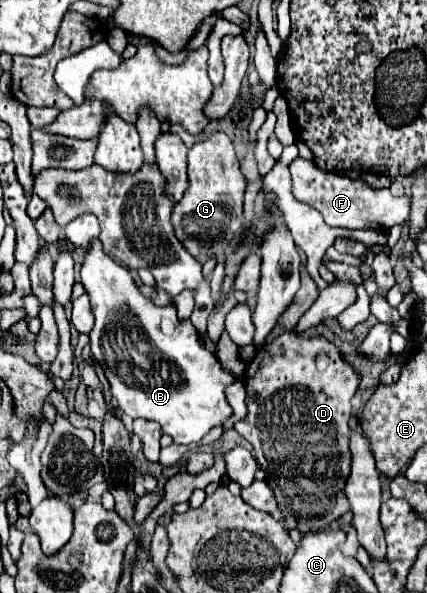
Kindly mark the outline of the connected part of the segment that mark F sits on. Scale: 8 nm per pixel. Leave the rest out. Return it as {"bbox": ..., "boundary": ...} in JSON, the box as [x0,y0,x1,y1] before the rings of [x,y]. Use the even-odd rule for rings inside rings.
{"bbox":[290,158,410,230],"boundary":[[[296,158],[290,164],[290,174],[292,174],[294,198],[320,210],[320,214],[324,216],[324,220],[330,226],[342,226],[342,228],[350,228],[350,230],[358,230],[358,228],[388,230],[394,224],[402,224],[410,214],[408,198],[396,198],[390,194],[388,188],[376,190],[376,188],[364,184],[360,178],[352,180],[346,176],[326,172],[320,166],[316,166],[314,162],[308,162],[304,158]]]}

